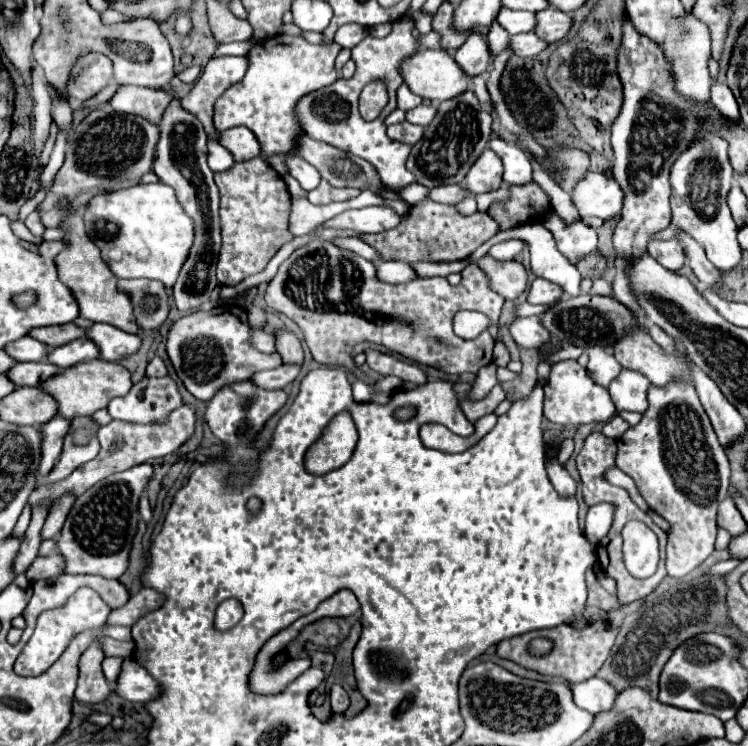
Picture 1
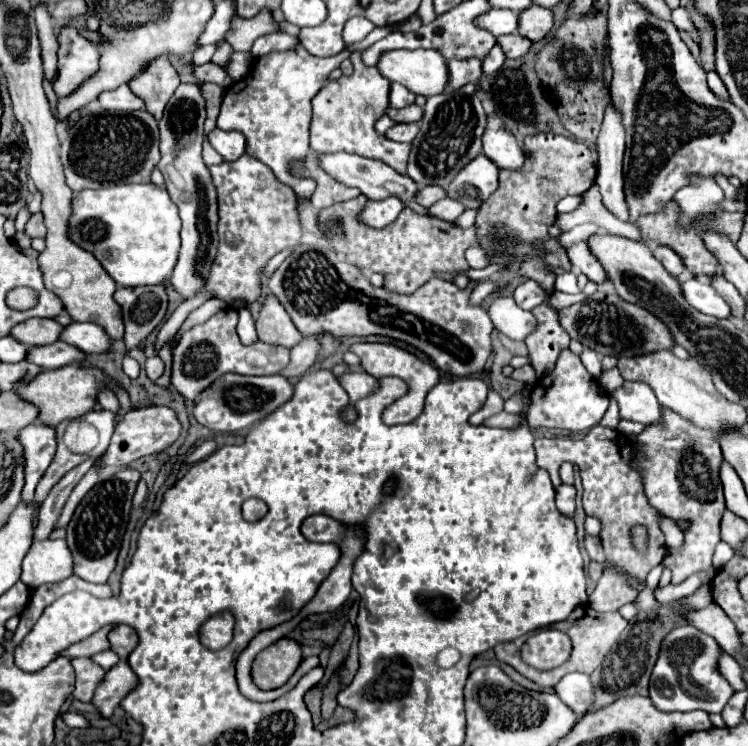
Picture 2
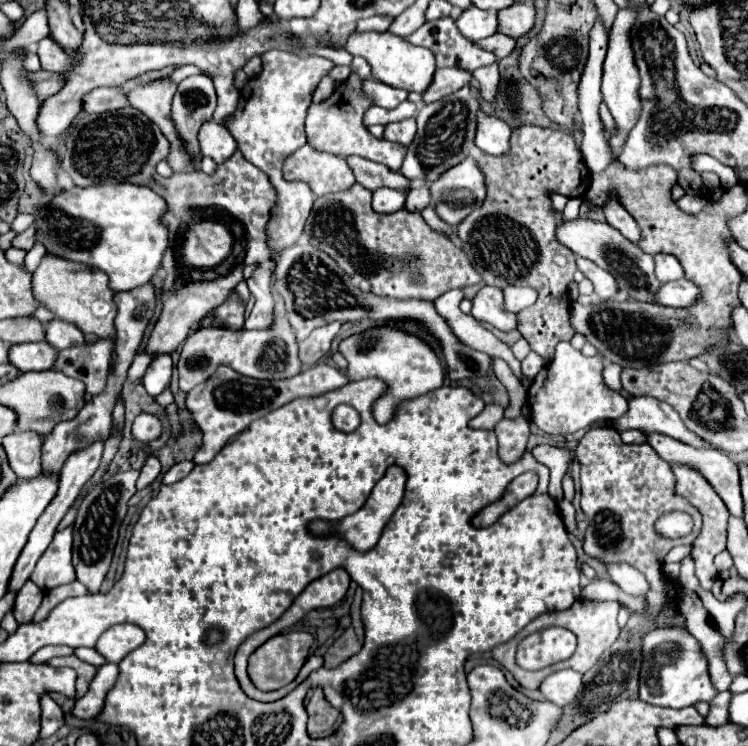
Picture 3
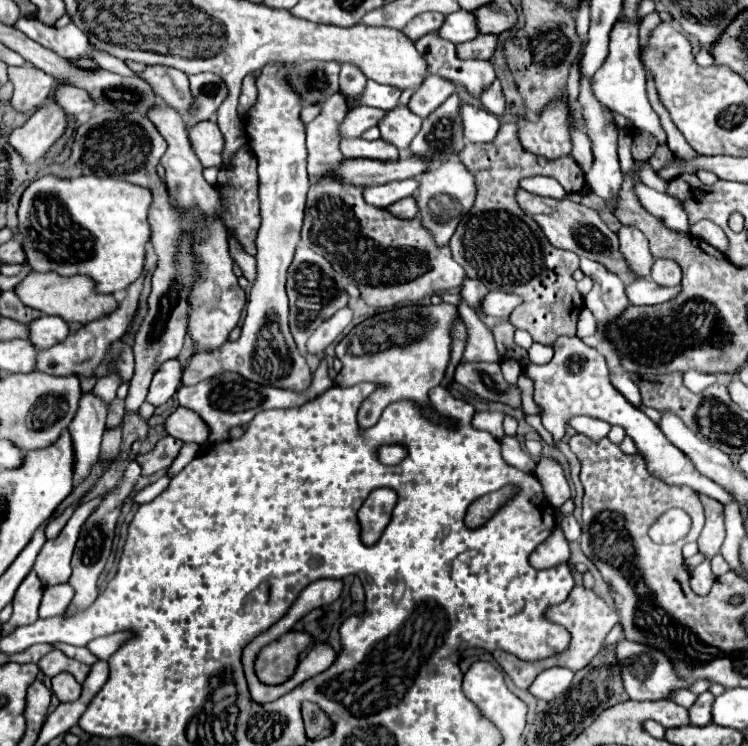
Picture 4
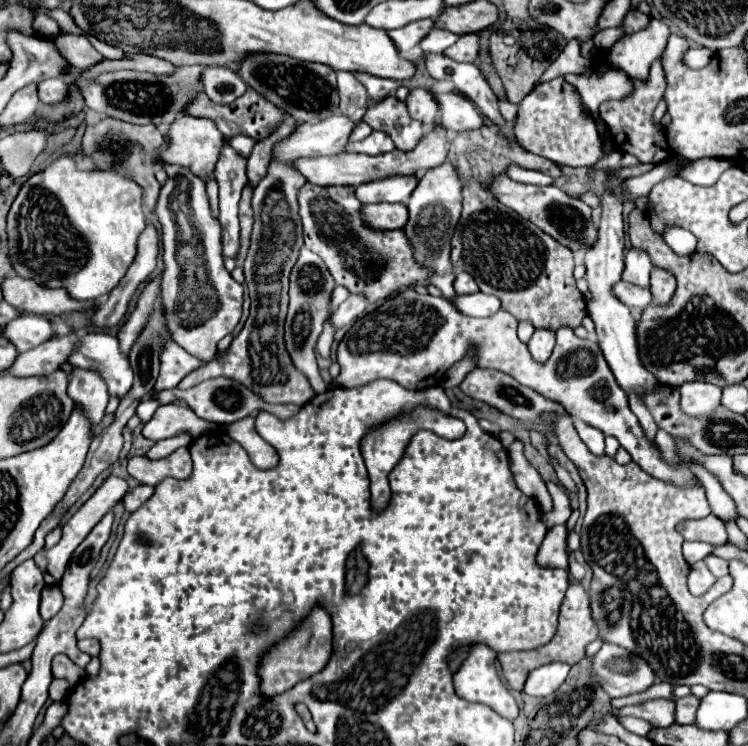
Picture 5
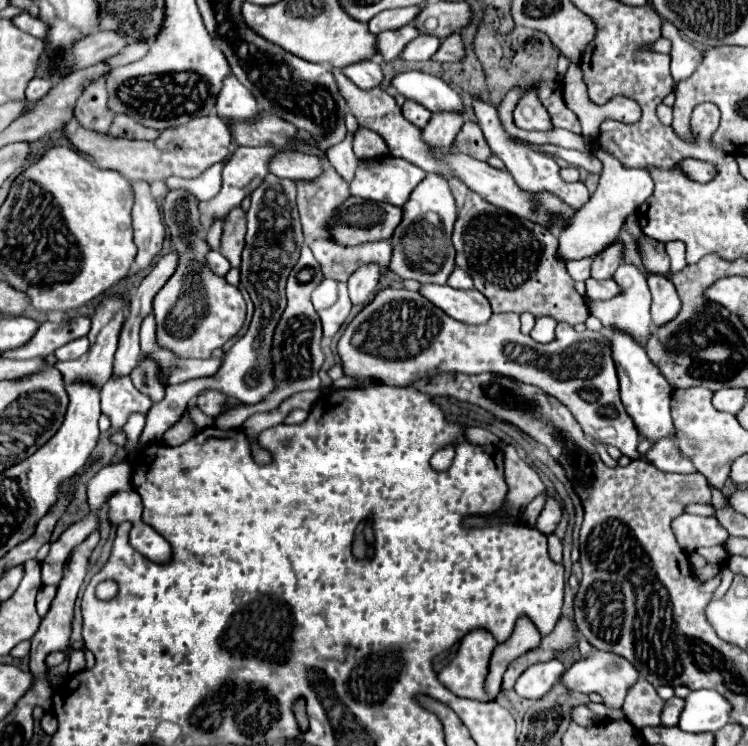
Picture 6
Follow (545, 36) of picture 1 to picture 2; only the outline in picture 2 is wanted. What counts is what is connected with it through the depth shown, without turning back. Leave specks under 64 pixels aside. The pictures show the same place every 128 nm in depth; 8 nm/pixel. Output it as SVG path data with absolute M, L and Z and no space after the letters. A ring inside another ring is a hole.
M530 6L520 12L520 34L528 40L542 40L552 28L552 12L542 6Z

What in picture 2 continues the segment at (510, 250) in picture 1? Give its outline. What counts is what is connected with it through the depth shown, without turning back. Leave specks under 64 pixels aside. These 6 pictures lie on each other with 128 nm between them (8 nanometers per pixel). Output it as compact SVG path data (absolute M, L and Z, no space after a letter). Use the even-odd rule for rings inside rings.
M596 184L582 196L582 202L576 210L568 212L568 214L558 214L556 224L568 232L570 228L574 228L576 224L586 224L586 222L594 222L598 224L604 232L608 234L620 234L626 236L630 240L640 240L640 230L636 224L628 224L628 222L620 222L618 218L614 218L600 202L600 192L596 188ZM476 246L466 250L466 260L472 268L486 268L486 264L488 264L488 258L484 256L482 248L476 248Z

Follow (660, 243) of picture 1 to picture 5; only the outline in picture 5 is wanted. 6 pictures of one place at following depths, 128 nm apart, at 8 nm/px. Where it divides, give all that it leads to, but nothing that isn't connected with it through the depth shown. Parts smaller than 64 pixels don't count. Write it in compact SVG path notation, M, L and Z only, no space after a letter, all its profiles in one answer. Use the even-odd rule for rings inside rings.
M654 268L650 276L650 292L652 292L652 306L668 306L668 302L676 292L674 276L662 268Z

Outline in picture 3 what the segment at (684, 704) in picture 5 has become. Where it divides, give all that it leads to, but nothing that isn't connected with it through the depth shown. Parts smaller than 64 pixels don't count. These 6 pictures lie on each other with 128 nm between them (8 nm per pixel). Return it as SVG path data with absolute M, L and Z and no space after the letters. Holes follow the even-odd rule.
M720 692L712 702L710 702L710 712L704 718L704 724L708 726L722 726L728 722L728 702L730 702L730 692Z

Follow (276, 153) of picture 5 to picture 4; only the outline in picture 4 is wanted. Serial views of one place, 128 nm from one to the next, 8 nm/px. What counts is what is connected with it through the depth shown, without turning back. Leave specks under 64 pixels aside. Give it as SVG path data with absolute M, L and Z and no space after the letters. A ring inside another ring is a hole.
M370 106L350 108L344 118L344 124L340 124L340 140L358 138L364 130L376 126L382 116L384 116L384 112L378 108L370 108Z

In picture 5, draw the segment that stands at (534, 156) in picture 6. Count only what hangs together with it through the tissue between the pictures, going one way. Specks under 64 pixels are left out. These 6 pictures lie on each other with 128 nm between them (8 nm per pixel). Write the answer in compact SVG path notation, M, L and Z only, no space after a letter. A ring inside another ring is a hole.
M432 54L426 56L426 66L432 78L436 78L433 90L440 93L450 92L456 86L458 92L462 92L466 98L474 102L474 106L482 112L482 116L486 116L492 124L496 124L496 128L500 128L500 132L504 132L508 140L518 144L516 136L512 136L512 126L500 116L498 98L494 96L492 88L488 86L488 82L474 64L460 64L454 62L452 58L446 58L444 54Z

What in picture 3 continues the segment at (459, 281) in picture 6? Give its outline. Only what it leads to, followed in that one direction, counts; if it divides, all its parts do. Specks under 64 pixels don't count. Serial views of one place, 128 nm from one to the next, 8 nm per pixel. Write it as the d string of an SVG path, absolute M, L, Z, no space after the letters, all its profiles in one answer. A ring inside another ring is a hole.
M484 286L472 298L472 316L480 322L488 322L498 330L516 328L516 314L502 308L502 290L494 286Z

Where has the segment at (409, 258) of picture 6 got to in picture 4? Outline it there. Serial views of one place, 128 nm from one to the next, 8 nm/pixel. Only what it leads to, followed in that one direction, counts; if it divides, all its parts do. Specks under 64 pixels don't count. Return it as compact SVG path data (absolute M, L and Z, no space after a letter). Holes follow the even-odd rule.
M458 158L446 160L440 168L428 170L422 174L420 188L416 194L418 220L424 224L424 228L428 228L428 232L432 232L432 238L436 240L436 244L444 244L444 246L448 244L458 222L472 208L474 196L476 196L474 178ZM466 302L458 304L458 312L468 332L466 348L460 362L500 362L496 358L498 354L496 354L492 332L482 324L482 320L478 318L478 312L470 308Z

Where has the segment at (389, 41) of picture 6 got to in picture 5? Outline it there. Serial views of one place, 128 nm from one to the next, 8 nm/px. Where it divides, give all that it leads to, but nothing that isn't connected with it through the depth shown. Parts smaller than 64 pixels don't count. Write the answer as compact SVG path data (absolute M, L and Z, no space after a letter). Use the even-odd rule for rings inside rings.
M416 20L416 22L410 22L408 26L390 30L388 36L390 36L392 42L396 44L396 50L398 50L400 54L404 54L404 52L408 52L410 48L414 48L432 28L434 28L434 20Z

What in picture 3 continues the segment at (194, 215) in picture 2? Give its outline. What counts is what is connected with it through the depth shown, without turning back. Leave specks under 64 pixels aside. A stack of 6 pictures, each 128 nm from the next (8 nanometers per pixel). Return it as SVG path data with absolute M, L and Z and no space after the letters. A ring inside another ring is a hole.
M196 74L178 84L174 102L172 102L172 120L180 132L180 138L186 142L186 148L196 154L198 128L212 120L212 112L216 108L216 90L208 76Z

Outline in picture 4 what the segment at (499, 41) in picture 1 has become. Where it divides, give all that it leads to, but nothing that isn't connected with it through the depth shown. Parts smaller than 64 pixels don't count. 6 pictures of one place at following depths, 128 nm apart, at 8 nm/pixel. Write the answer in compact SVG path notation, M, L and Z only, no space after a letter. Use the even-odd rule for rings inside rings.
M494 82L480 98L480 102L484 104L484 108L496 116L502 116L504 110L506 110L506 104L504 104L504 96L502 96L502 90L500 90L500 84Z

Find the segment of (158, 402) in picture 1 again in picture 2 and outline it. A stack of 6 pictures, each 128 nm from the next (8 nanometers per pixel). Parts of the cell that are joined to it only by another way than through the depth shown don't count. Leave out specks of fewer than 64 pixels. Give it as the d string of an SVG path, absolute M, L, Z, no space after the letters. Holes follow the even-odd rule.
M100 388L98 390L98 402L102 408L110 410L110 412L118 412L118 398L110 388Z

